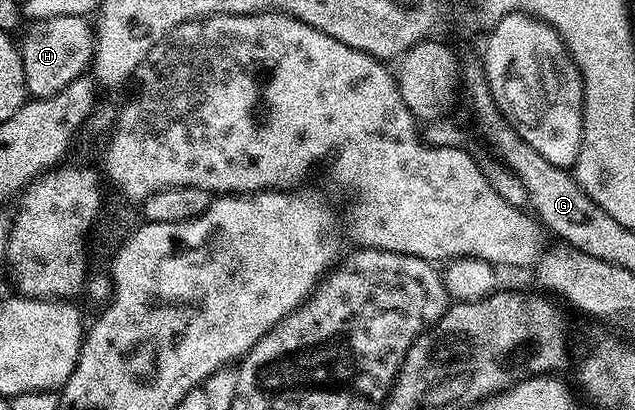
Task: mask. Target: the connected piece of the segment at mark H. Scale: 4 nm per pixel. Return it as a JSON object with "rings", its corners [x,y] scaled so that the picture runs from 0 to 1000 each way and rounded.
{"rings":[[[82,39],[46,56],[41,85],[31,93],[38,195],[41,217],[52,237],[88,234],[94,215],[113,205],[113,195],[131,188],[148,146],[151,73],[131,39]]]}

